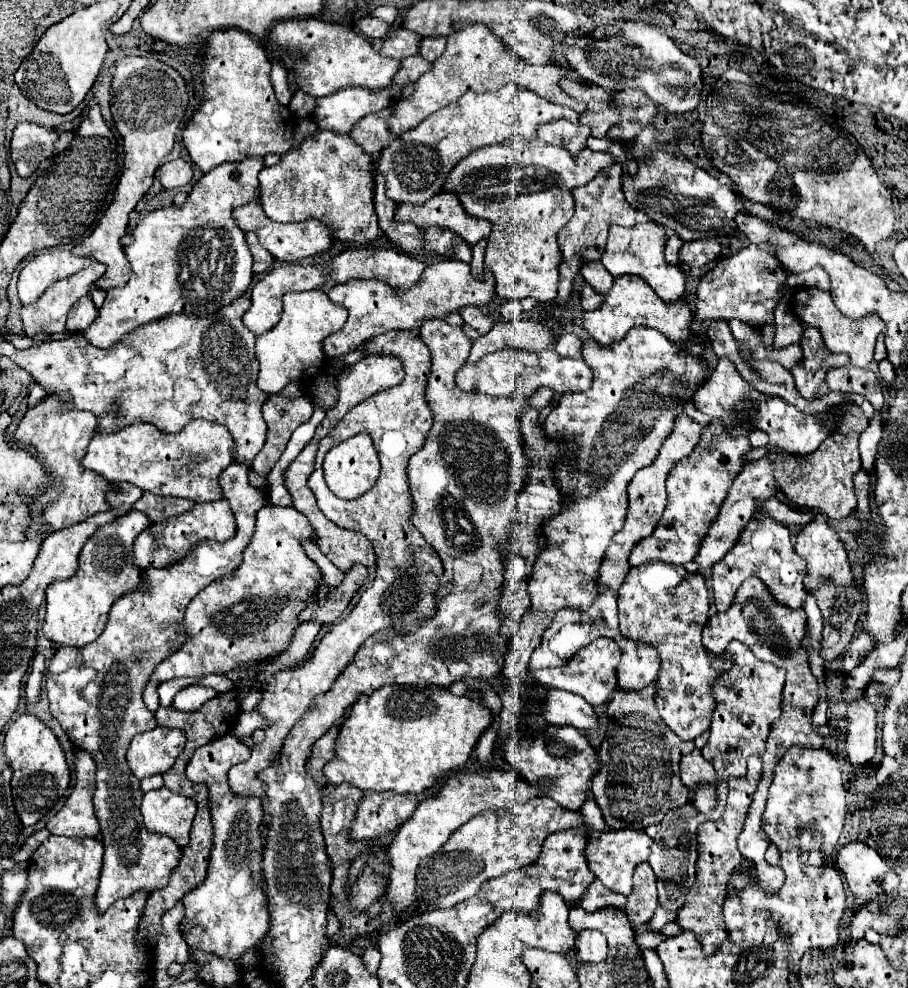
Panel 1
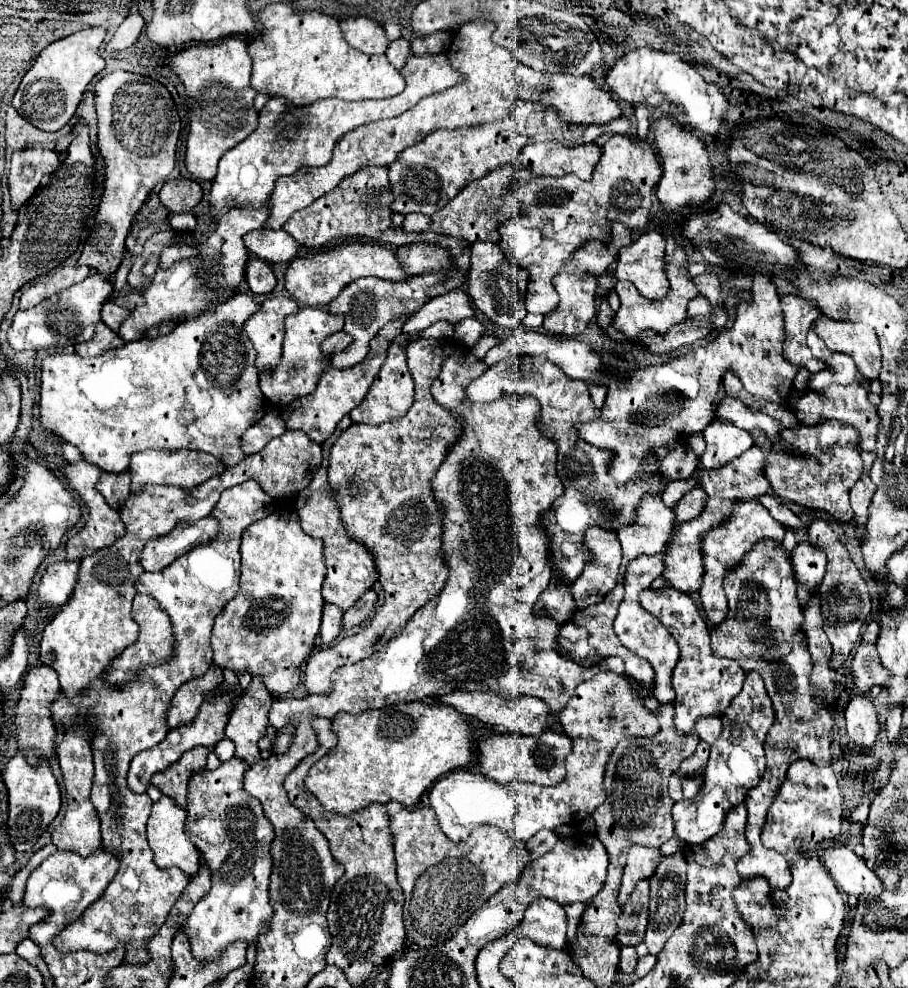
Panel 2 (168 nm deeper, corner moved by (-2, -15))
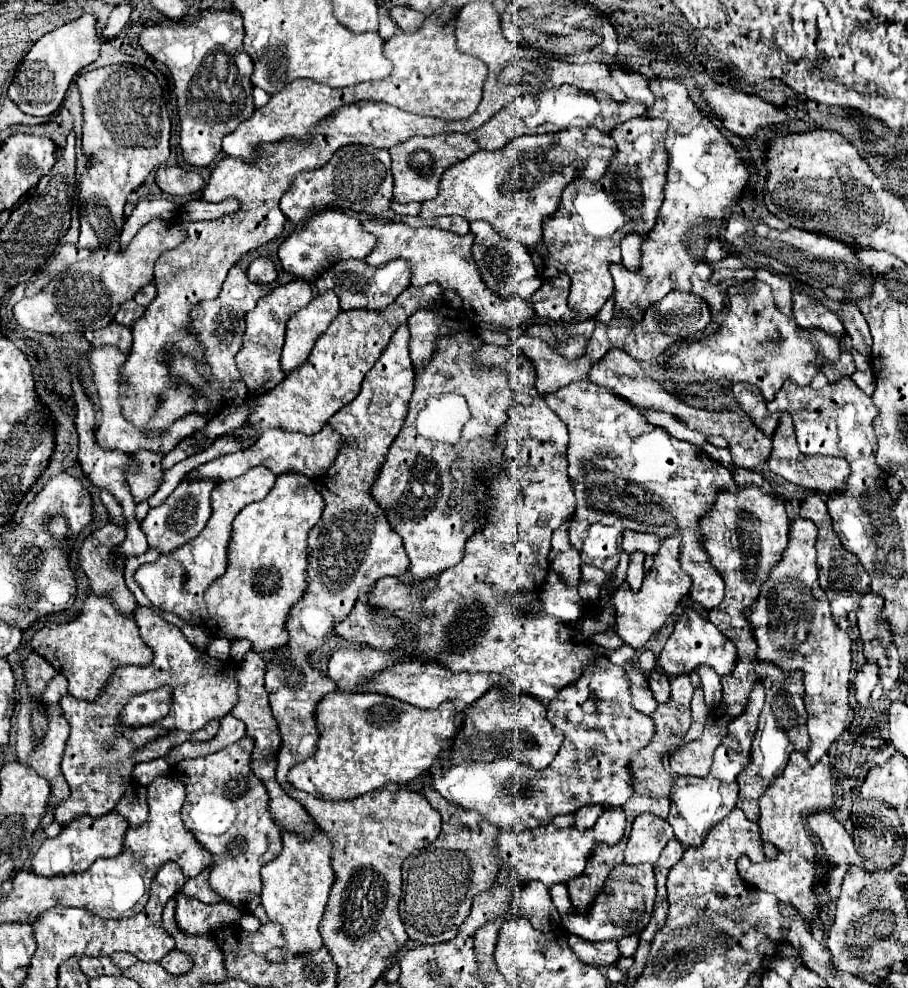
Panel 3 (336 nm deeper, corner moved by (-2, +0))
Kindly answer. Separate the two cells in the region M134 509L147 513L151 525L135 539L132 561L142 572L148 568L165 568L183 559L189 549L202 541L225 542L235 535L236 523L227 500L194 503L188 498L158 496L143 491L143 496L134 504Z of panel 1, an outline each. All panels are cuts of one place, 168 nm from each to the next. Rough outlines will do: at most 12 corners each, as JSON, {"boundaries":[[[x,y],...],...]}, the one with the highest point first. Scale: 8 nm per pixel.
{"boundaries":[[[143,491],[134,509],[151,523],[188,512],[188,498],[158,496]],[[227,500],[194,503],[135,539],[142,572],[183,559],[202,541],[225,542],[236,523]]]}

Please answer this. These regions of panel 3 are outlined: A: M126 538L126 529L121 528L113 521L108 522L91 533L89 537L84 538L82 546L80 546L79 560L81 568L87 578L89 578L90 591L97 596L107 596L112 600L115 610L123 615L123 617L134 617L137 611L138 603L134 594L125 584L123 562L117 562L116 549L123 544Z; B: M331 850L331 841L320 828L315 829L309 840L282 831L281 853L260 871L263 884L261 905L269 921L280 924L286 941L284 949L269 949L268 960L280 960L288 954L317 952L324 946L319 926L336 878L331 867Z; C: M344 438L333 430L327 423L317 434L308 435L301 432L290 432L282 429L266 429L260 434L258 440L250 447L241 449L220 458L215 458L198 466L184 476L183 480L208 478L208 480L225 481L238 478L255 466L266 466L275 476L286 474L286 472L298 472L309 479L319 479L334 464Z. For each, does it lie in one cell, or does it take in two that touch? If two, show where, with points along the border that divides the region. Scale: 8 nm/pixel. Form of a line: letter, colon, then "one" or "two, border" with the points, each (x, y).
A: one
B: one
C: one

